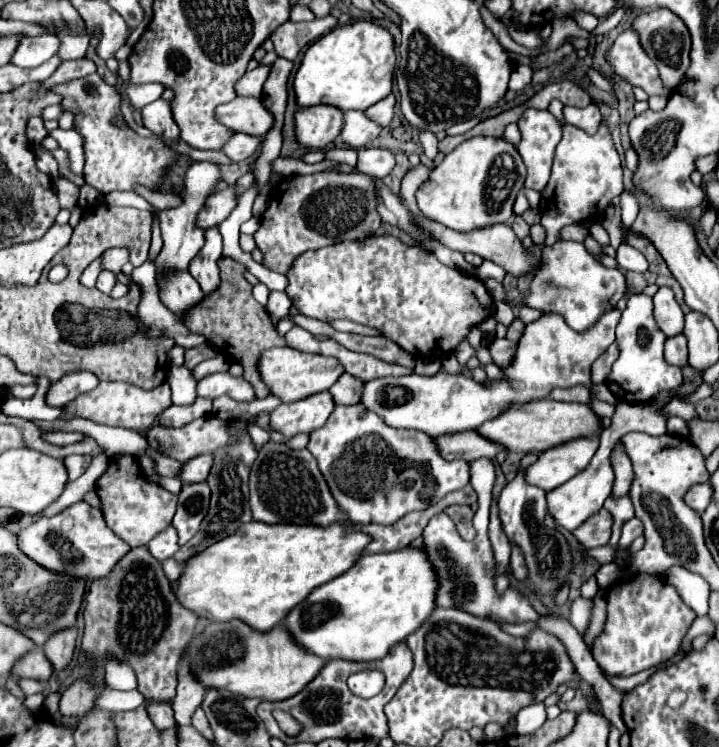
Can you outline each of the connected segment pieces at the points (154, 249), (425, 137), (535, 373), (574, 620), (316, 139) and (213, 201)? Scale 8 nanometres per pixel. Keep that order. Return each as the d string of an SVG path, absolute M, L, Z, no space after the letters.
M153 214L153 223L152 223L152 237L151 237L151 244L149 249L149 256L148 259L154 259L158 253L160 252L163 241L161 237L161 231L160 231L160 221L156 215Z
M420 131L420 143L424 147L424 153L426 157L434 159L436 153L438 153L438 139L434 133L428 133L428 131Z
M612 309L612 313L606 313L600 319L600 325L596 325L596 329L588 329L588 333L576 333L574 329L568 329L560 315L544 313L538 321L526 325L512 365L504 367L508 381L486 381L480 385L466 373L438 373L432 377L410 373L404 377L380 377L364 381L360 405L380 415L390 427L416 429L430 437L438 437L444 433L474 431L484 421L490 421L502 413L506 405L546 399L554 387L585 385L590 390L590 405L595 413L599 417L612 417L615 413L614 405L592 395L590 365L598 359L600 353L608 349L608 345L615 342L614 329L618 325L618 319L620 311Z
M578 597L578 599L574 599L574 601L572 601L568 621L578 629L578 633L584 633L584 629L588 627L590 611L592 611L592 601L582 599L582 597Z
M330 105L304 107L294 113L294 135L296 141L306 149L326 149L344 125L342 111Z
M232 187L226 189L226 191L220 191L220 193L216 193L216 195L210 195L210 197L206 199L202 211L198 213L196 225L198 225L200 229L208 229L208 227L214 227L214 225L222 223L222 221L230 215L230 211L236 207L236 201L238 201L238 199L236 199Z

